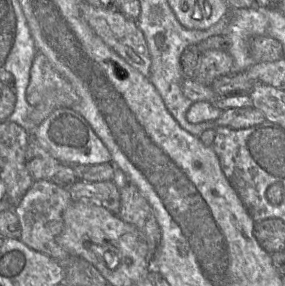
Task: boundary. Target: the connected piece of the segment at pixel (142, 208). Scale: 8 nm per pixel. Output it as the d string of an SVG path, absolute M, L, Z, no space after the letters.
M130 182L121 189L118 216L139 230L152 253L153 261L153 256L161 240L160 227L151 205L138 188Z

